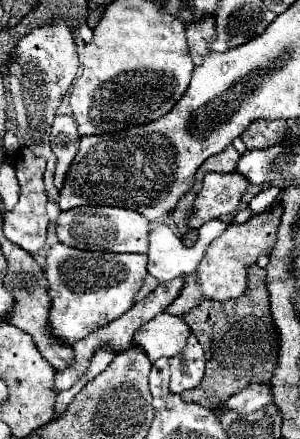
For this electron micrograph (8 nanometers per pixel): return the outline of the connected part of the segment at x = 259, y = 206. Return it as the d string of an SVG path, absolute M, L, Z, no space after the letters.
M269 187L269 189L261 191L259 195L255 195L255 197L253 197L253 201L249 203L251 213L253 213L253 215L257 215L257 213L263 213L265 209L269 209L269 207L277 201L279 191L281 191L279 187Z

